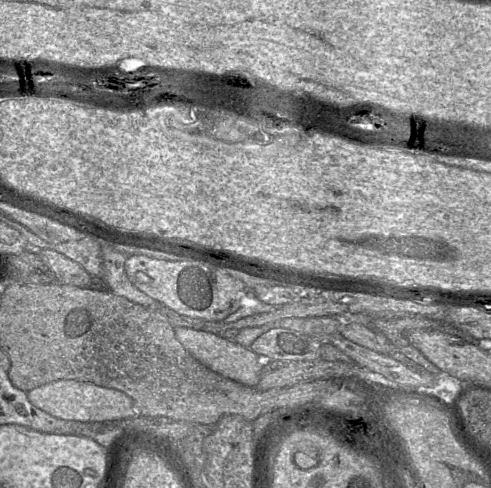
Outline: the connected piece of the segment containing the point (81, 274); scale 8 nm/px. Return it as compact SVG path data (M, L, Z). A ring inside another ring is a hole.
M50 249L39 250L43 262L56 277L54 284L74 285L80 288L90 288L92 276L78 263L65 255Z

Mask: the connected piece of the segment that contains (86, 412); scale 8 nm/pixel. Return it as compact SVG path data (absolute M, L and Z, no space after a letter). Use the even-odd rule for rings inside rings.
M57 380L27 392L35 407L63 420L103 422L139 416L138 407L126 393L82 380Z

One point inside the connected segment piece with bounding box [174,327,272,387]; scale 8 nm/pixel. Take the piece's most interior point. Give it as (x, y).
(226, 357)

